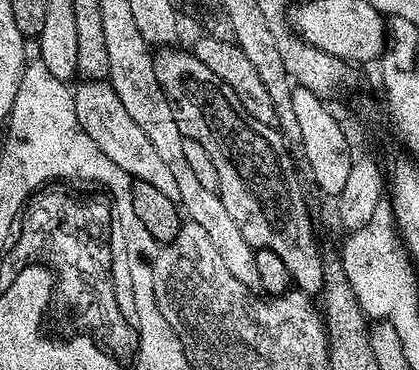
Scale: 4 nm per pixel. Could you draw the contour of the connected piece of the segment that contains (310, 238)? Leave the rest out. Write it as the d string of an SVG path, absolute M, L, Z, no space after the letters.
M162 48L154 54L156 80L172 104L183 138L196 140L212 156L218 177L218 195L240 227L248 244L271 250L284 260L293 285L311 296L322 288L323 251L318 251L314 222L290 159L287 145L277 125L250 113L231 90L189 49Z

